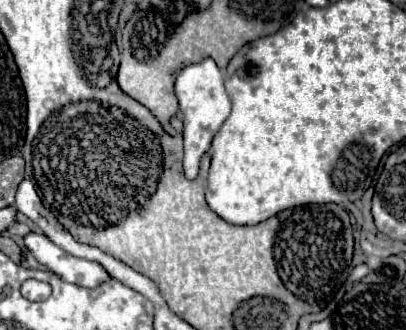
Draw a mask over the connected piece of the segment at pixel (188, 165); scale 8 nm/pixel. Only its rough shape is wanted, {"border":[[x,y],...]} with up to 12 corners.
{"border":[[213,59],[185,67],[175,93],[187,179],[231,113]]}

